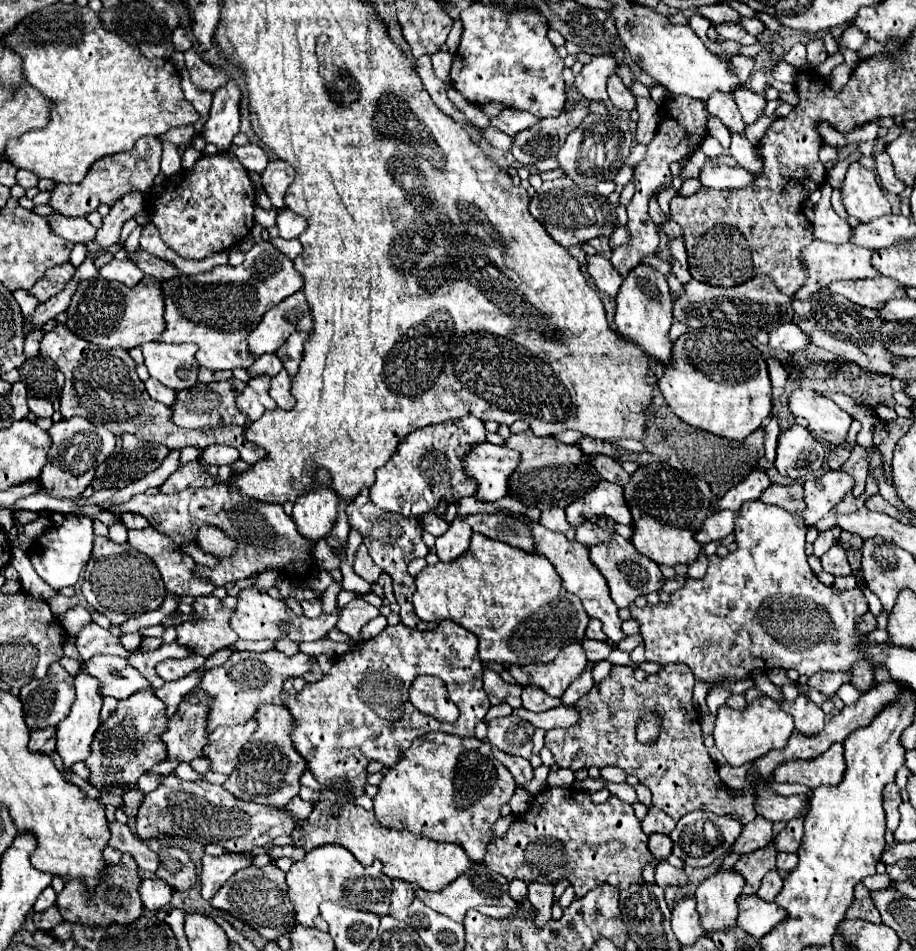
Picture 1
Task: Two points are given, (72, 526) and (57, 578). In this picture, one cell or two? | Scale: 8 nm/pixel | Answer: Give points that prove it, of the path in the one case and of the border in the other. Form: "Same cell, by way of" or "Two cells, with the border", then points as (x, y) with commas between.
Same cell, by way of (70, 552)

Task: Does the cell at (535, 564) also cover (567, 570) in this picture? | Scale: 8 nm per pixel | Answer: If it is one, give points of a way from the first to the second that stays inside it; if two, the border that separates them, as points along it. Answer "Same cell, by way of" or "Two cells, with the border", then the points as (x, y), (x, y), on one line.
Two cells, with the border (536, 553), (544, 555), (550, 560), (558, 576), (562, 579), (563, 587), (573, 595), (578, 596), (586, 614), (591, 619)

